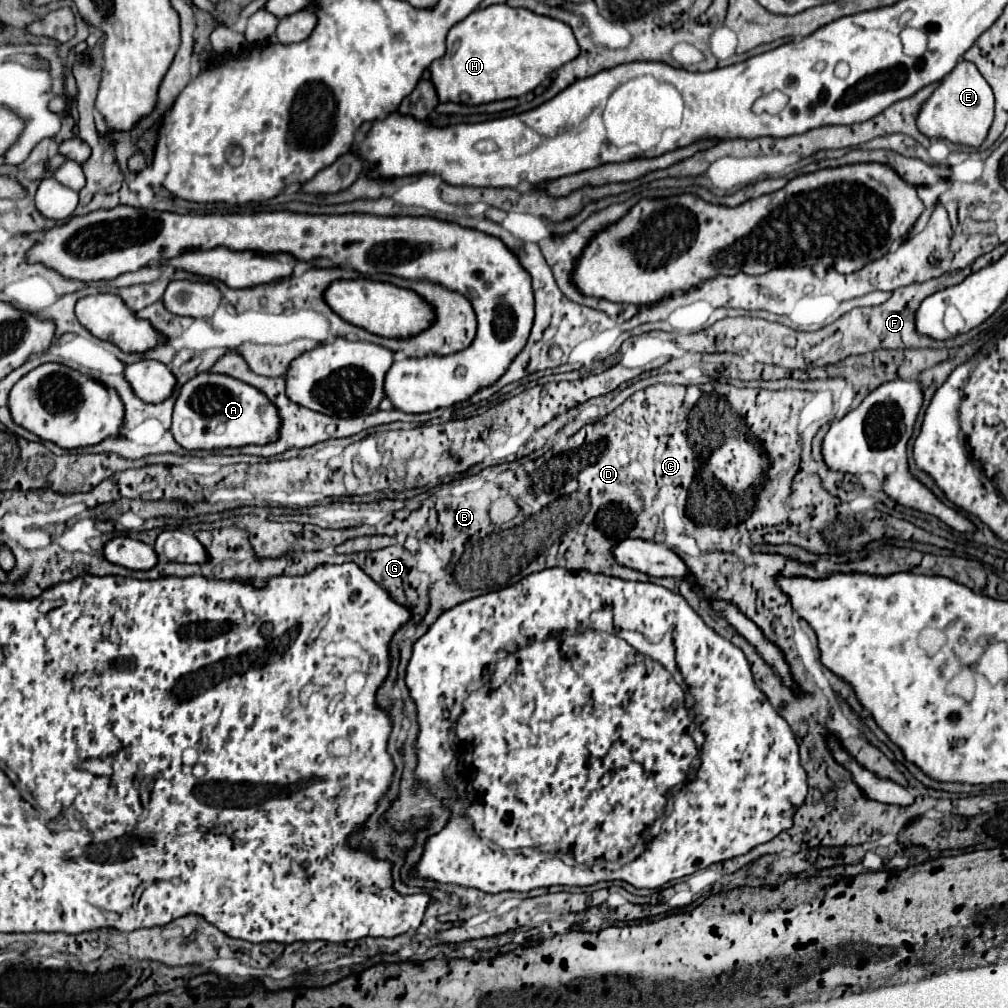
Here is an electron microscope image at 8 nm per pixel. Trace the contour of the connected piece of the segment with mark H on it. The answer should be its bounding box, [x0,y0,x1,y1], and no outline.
[429,5,579,105]

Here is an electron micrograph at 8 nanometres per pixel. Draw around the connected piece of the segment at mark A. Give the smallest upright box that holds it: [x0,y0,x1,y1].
[170,371,279,451]

